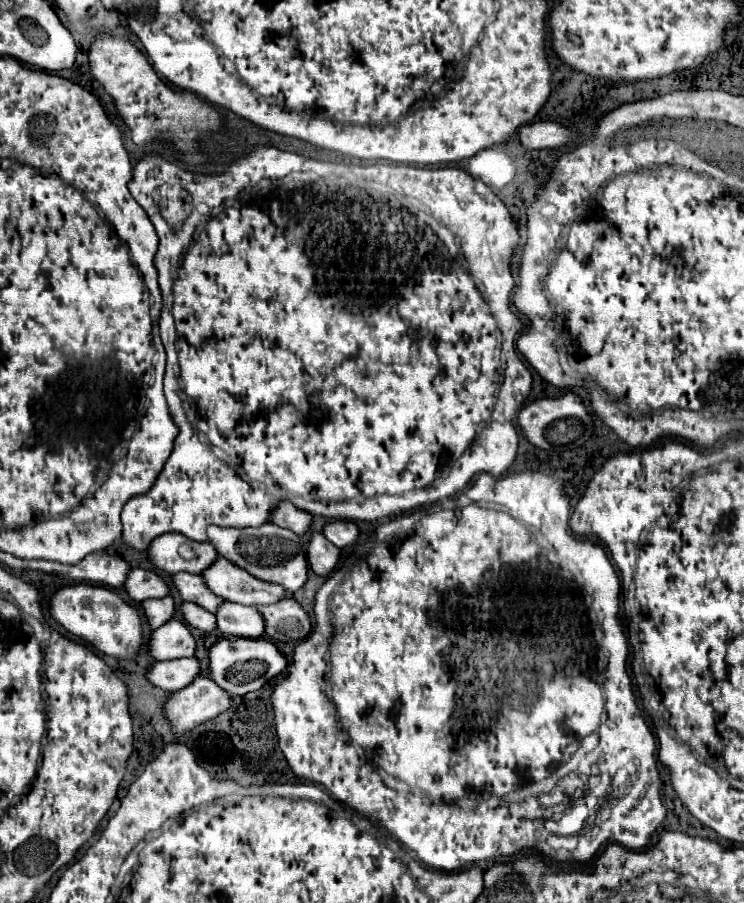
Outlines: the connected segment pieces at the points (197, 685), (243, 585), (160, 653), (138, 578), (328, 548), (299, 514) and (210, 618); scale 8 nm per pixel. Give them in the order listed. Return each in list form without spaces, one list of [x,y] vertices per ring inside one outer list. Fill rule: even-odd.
[[[198,676],[192,684],[172,692],[162,706],[162,714],[170,724],[170,730],[180,736],[196,726],[216,718],[230,708],[228,692],[216,688],[210,678]]]
[[[218,558],[200,572],[204,578],[204,584],[208,590],[224,600],[246,604],[246,606],[258,606],[258,604],[272,604],[286,596],[286,592],[274,584],[264,584],[262,580],[256,580],[254,576],[248,576],[248,572],[240,572],[232,562]]]
[[[168,620],[152,632],[148,640],[148,654],[154,660],[176,660],[194,656],[196,642],[182,620]]]
[[[132,568],[124,580],[124,592],[134,600],[142,602],[148,598],[162,598],[168,594],[168,586],[154,570]]]
[[[320,532],[312,534],[308,544],[308,564],[316,574],[328,576],[338,564],[338,558],[340,558],[340,550],[334,544],[330,544]]]
[[[282,500],[280,504],[276,504],[276,508],[272,510],[270,522],[280,526],[280,528],[288,528],[294,534],[304,534],[310,528],[312,516],[304,510],[298,510],[292,502]]]
[[[182,602],[180,614],[182,614],[184,622],[190,624],[192,628],[198,628],[198,630],[204,630],[204,632],[216,630],[216,616],[210,614],[210,612],[204,612],[204,608],[200,608],[198,604]]]

